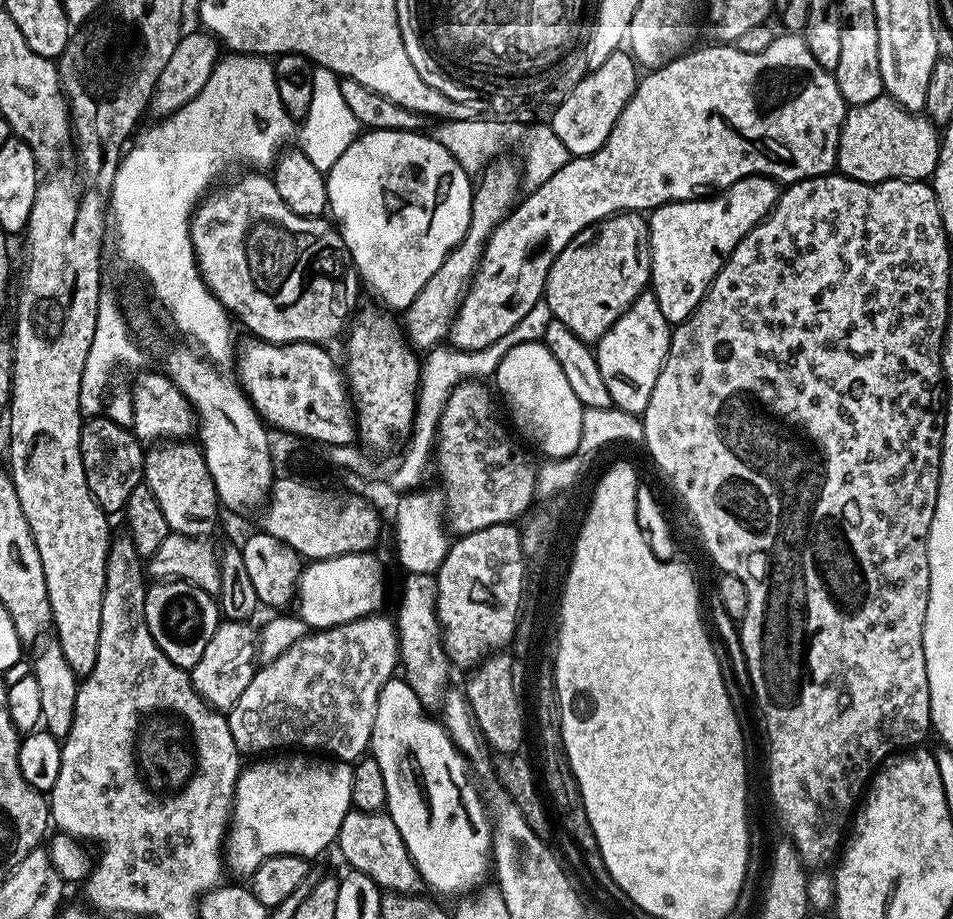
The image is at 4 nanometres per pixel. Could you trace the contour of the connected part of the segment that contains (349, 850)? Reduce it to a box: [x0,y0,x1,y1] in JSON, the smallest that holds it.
[335,811,421,894]

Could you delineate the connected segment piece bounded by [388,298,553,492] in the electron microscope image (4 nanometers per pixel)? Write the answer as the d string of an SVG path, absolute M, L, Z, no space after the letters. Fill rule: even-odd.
M541 298L508 334L502 335L496 342L483 347L482 350L462 351L448 346L437 346L425 353L426 358L423 357L421 361L419 390L416 393L415 420L412 423L412 430L403 445L405 448L402 456L388 474L388 482L398 490L397 492L409 492L417 489L421 485L419 483L427 468L429 471L435 449L436 428L440 423L441 412L453 389L464 380L482 380L495 375L498 362L505 357L509 350L528 341L541 341L546 332L546 326L552 320L549 304Z

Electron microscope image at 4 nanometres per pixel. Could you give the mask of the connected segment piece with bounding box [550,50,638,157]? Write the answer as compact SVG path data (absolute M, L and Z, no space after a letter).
M617 50L602 62L602 66L584 73L570 94L555 105L556 113L550 120L550 127L558 134L558 142L566 146L569 157L593 156L603 146L626 102L630 102L637 83L638 65L628 50Z

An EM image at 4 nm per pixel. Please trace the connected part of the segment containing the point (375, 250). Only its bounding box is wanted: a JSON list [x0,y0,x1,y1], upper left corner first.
[326,130,474,310]

